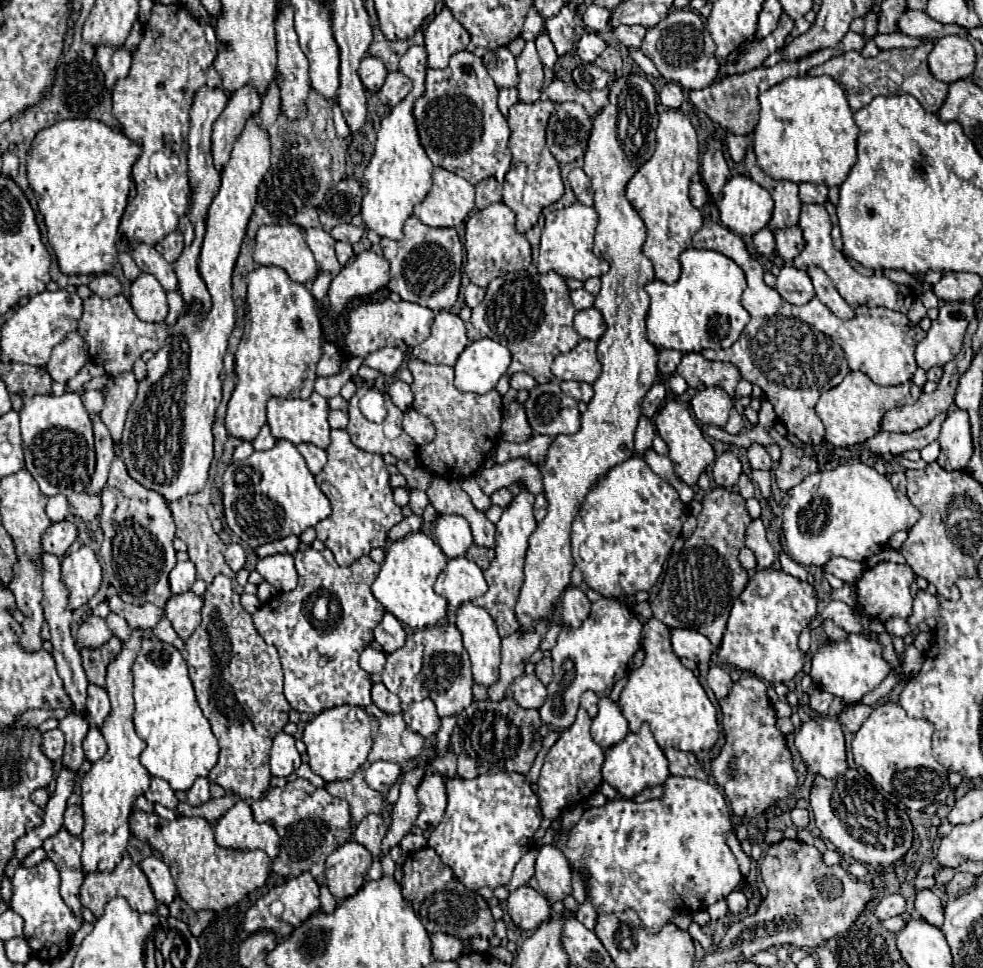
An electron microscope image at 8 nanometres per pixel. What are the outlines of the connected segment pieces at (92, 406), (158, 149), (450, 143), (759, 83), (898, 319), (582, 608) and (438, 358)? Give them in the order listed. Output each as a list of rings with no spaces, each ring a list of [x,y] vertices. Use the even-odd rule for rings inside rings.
[[[96,389],[96,391],[84,391],[84,393],[82,393],[82,401],[84,401],[84,407],[86,407],[90,413],[102,411],[104,397],[102,397],[100,389]]]
[[[156,3],[150,11],[150,19],[144,25],[142,41],[132,51],[132,67],[130,73],[116,81],[112,89],[112,113],[122,125],[122,133],[138,143],[142,147],[142,155],[136,161],[132,169],[132,177],[136,181],[136,197],[128,203],[120,233],[126,239],[128,245],[134,243],[146,243],[156,245],[160,243],[168,233],[172,233],[178,225],[178,217],[186,213],[188,209],[188,193],[190,193],[190,181],[188,181],[188,111],[192,107],[192,97],[196,89],[202,85],[218,87],[222,83],[220,73],[212,67],[212,61],[216,57],[216,33],[214,27],[208,23],[200,23],[184,5],[172,3]]]
[[[460,51],[450,57],[448,69],[428,69],[424,85],[424,95],[414,103],[414,119],[422,147],[432,165],[452,171],[472,185],[486,177],[494,177],[503,184],[512,165],[508,149],[510,129],[498,109],[498,89],[482,59],[468,51]],[[458,81],[464,83],[464,89],[458,87]]]
[[[846,33],[844,39],[834,49],[820,49],[820,51],[816,51],[812,55],[806,55],[804,59],[798,59],[798,61],[778,61],[774,67],[756,67],[756,69],[750,69],[746,73],[740,73],[740,75],[722,77],[720,81],[708,85],[706,89],[690,91],[688,93],[688,99],[692,101],[694,107],[698,107],[700,111],[704,111],[712,121],[716,121],[726,131],[730,131],[734,135],[750,135],[750,133],[754,133],[756,123],[758,123],[759,119],[760,105],[758,97],[766,89],[770,89],[772,85],[776,85],[776,83],[780,83],[780,81],[784,81],[788,77],[806,75],[814,65],[822,65],[830,57],[842,55],[846,51],[862,51],[864,45],[866,45],[866,37],[864,35]]]
[[[704,221],[702,229],[692,237],[692,247],[718,251],[742,267],[748,281],[748,287],[742,293],[742,307],[752,317],[742,337],[730,349],[706,349],[702,355],[710,361],[734,363],[742,379],[764,391],[764,397],[774,405],[778,421],[800,441],[816,443],[824,439],[824,425],[816,415],[814,405],[820,393],[836,387],[846,373],[862,371],[876,385],[900,385],[912,379],[918,367],[914,361],[914,347],[926,332],[906,315],[886,307],[858,305],[856,315],[842,321],[840,317],[834,317],[818,297],[800,307],[790,305],[776,289],[762,281],[764,271],[760,263],[748,255],[744,241],[714,221]]]
[[[568,587],[562,595],[562,619],[568,627],[580,627],[590,613],[590,601],[580,587]]]
[[[438,311],[430,337],[416,345],[412,349],[412,355],[424,363],[454,367],[458,355],[466,349],[466,345],[466,323],[454,313]]]

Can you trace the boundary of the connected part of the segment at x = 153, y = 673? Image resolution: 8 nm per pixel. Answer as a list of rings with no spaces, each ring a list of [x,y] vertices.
[[[142,637],[142,647],[132,665],[132,675],[136,699],[134,725],[136,733],[146,741],[140,763],[150,775],[168,781],[174,791],[188,791],[190,785],[194,785],[198,777],[206,777],[218,761],[218,743],[194,697],[188,665],[174,645]]]

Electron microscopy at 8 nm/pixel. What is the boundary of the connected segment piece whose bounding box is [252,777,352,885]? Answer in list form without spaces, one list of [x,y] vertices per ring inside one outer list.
[[[290,779],[284,785],[272,787],[264,799],[252,803],[254,819],[258,823],[270,823],[280,835],[280,853],[272,863],[272,871],[290,879],[304,871],[312,873],[314,879],[324,885],[324,861],[326,857],[350,837],[350,807],[346,801],[328,795],[326,789],[314,787],[308,779]]]

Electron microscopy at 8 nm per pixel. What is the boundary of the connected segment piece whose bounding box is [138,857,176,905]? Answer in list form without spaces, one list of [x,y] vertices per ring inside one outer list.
[[[146,857],[138,865],[144,871],[144,875],[148,877],[148,883],[152,887],[156,901],[168,905],[176,895],[176,885],[174,885],[174,879],[172,879],[166,863],[160,861],[158,857]]]

